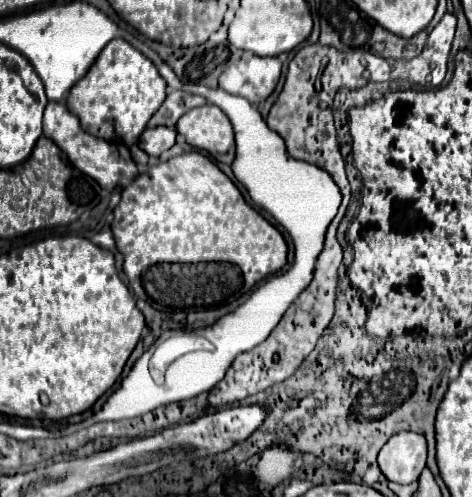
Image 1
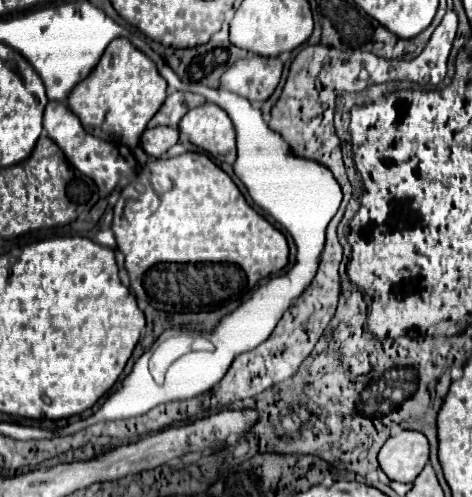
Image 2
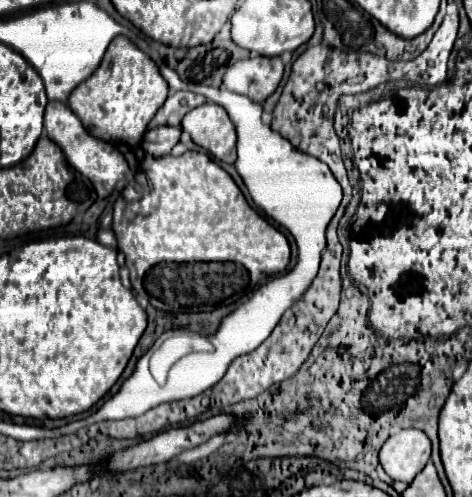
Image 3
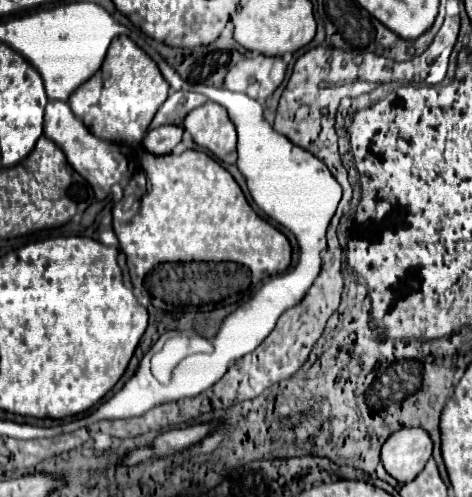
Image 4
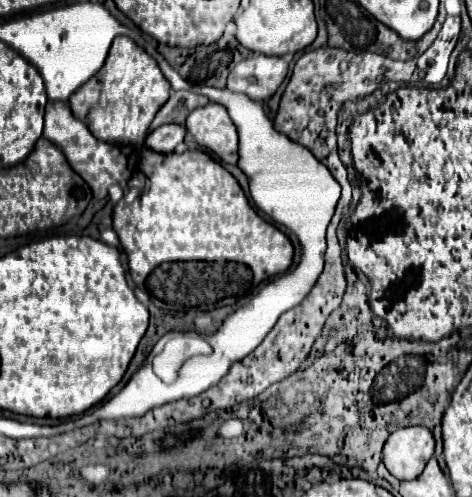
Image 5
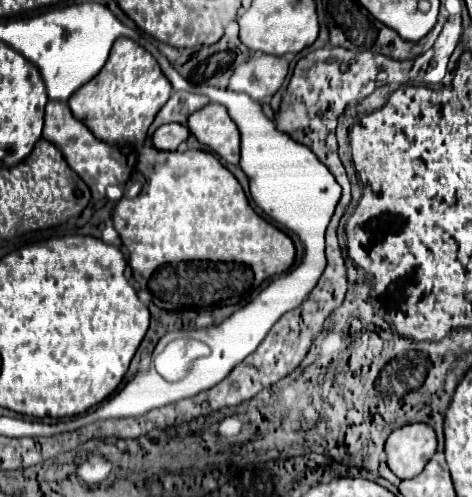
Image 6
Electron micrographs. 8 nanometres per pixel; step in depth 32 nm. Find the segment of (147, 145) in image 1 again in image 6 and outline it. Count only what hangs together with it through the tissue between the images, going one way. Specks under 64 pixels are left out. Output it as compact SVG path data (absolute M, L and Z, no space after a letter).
M164 124L164 128L158 128L152 136L152 144L160 150L176 150L182 142L186 142L190 136L188 126L184 124Z

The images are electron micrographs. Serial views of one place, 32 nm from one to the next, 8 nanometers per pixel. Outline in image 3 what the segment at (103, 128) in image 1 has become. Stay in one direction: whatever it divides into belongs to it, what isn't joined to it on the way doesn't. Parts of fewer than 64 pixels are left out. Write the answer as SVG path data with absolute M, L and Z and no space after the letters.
M118 36L108 46L108 52L96 74L74 88L72 96L68 98L68 106L82 120L84 128L92 132L92 136L108 142L138 146L152 116L156 114L156 108L164 104L166 96L168 84L158 72L158 66L126 36Z

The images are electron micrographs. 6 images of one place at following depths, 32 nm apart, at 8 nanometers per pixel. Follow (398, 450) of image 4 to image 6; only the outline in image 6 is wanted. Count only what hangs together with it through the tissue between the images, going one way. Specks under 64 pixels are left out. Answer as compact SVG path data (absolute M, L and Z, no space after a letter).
M412 422L388 436L388 466L400 480L414 478L424 470L426 462L434 458L436 448L438 440L434 428L424 422Z

